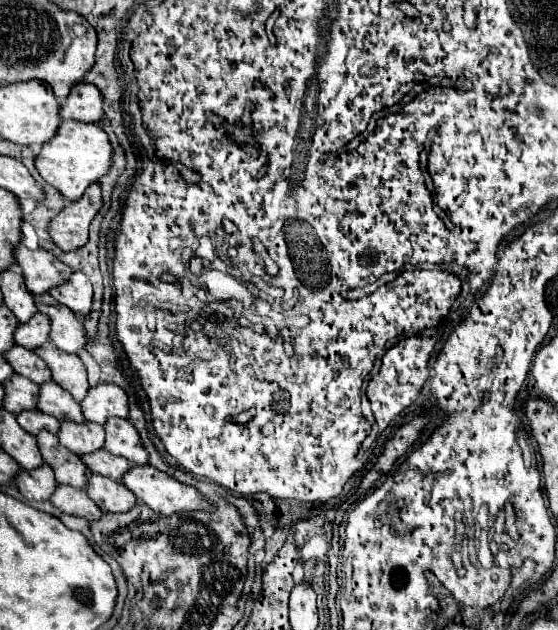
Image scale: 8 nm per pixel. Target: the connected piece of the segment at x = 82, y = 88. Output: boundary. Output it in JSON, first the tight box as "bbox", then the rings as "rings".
{"bbox":[61,83,105,123],"rings":[[[77,83],[69,97],[61,105],[63,119],[75,119],[83,123],[99,123],[105,117],[103,93],[91,83]]]}

